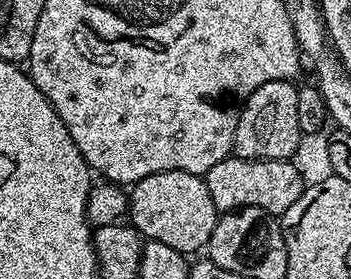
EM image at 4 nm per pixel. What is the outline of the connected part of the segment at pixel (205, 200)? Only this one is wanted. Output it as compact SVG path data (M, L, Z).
M167 170L163 174L151 174L132 185L128 193L128 223L132 224L146 241L154 240L171 246L184 254L197 252L208 245L217 225L219 215L215 202L211 202L211 190L204 179L183 170Z

